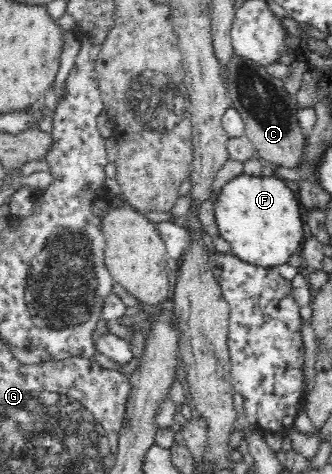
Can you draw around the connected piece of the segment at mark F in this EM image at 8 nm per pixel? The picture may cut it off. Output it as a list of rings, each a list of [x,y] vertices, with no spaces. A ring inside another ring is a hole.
[[[239,174],[219,189],[215,219],[220,235],[231,247],[229,253],[256,266],[278,267],[287,263],[305,240],[301,206],[297,193],[281,177]]]

